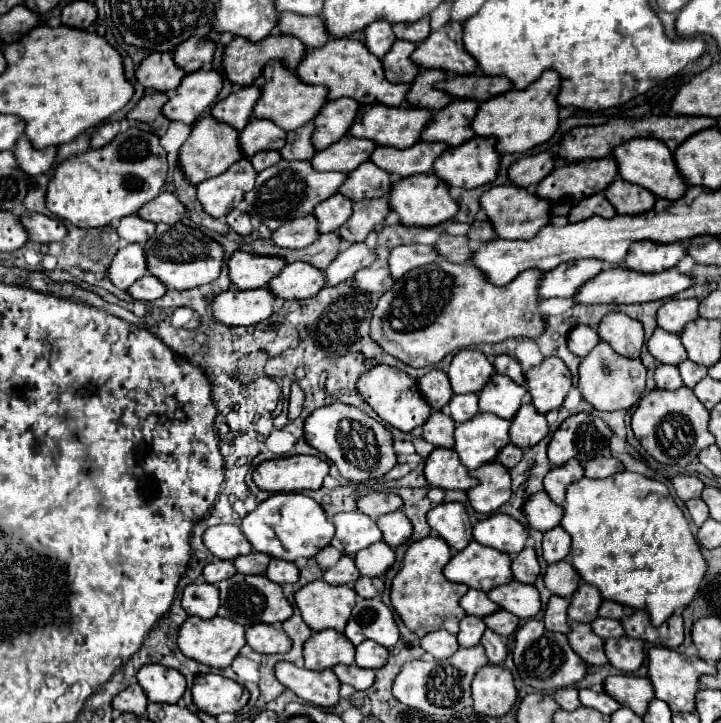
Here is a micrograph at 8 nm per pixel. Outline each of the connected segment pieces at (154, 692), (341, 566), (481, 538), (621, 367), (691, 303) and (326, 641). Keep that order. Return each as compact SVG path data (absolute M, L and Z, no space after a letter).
M160 664L142 666L138 670L138 684L144 688L150 702L164 702L164 704L176 704L186 690L184 676Z
M342 556L336 566L328 568L324 572L322 580L326 580L328 584L338 586L338 584L354 584L358 576L360 576L360 572L358 572L358 568L354 564L354 558L352 556Z
M492 514L474 526L474 540L478 544L502 550L512 556L524 548L526 538L526 526L514 518L508 518L508 514Z
M598 342L594 350L582 358L578 366L578 388L584 400L600 412L616 412L616 410L630 410L642 396L646 386L646 368L638 358L622 358L616 354L606 342Z
M670 298L656 314L658 326L680 334L686 322L692 322L698 318L698 300L696 298Z
M322 630L314 632L304 642L304 668L308 670L326 670L336 664L352 664L354 646L344 638L342 632Z

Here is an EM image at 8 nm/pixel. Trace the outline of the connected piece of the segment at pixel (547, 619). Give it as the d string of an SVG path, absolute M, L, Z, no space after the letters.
M550 596L546 610L544 610L544 626L550 632L562 632L568 634L568 616L566 616L568 600L560 596Z

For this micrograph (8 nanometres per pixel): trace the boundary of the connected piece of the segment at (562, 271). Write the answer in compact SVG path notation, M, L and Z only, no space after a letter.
M576 260L576 262L564 262L556 270L550 270L544 274L540 282L540 298L574 298L578 290L598 276L604 270L604 262L592 260Z

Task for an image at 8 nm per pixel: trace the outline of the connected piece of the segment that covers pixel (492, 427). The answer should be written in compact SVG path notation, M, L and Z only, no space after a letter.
M476 414L468 422L462 422L454 430L460 462L474 470L486 462L492 462L498 452L508 444L510 422L496 414Z

